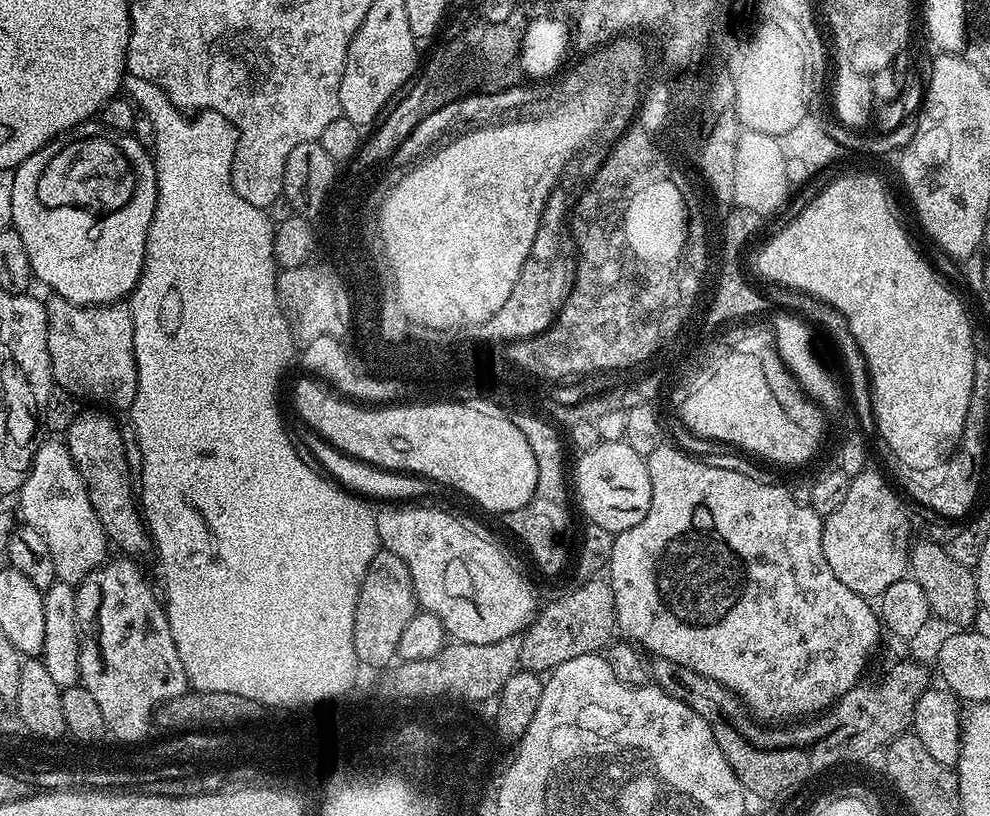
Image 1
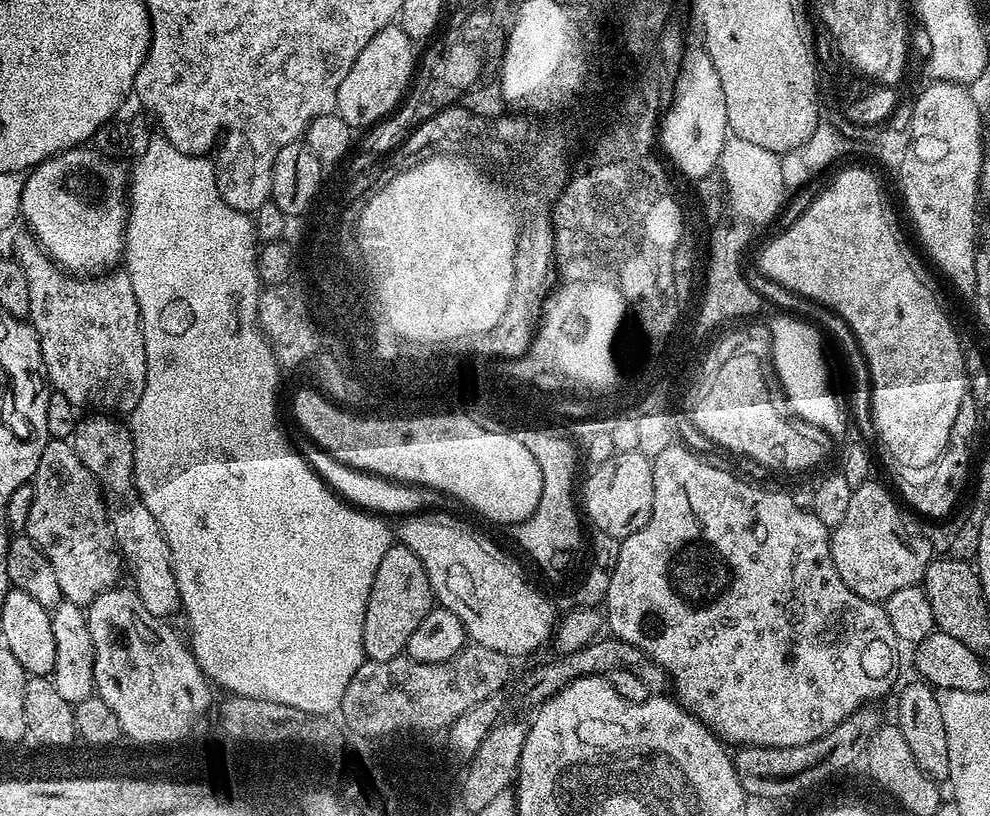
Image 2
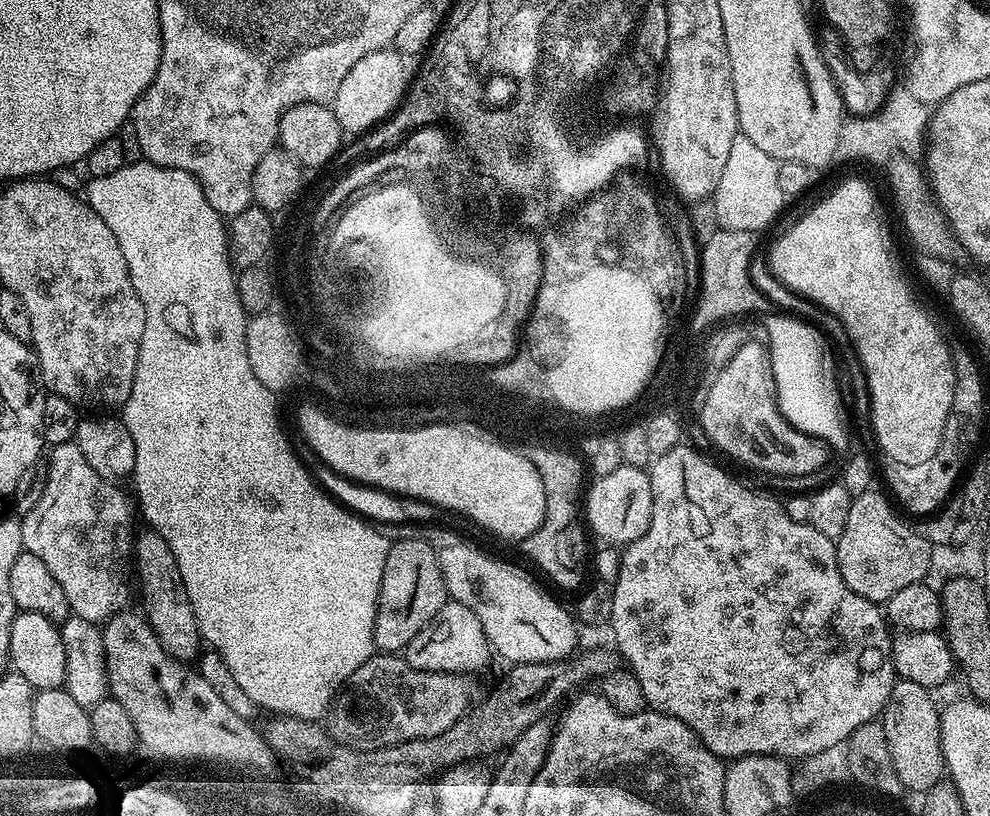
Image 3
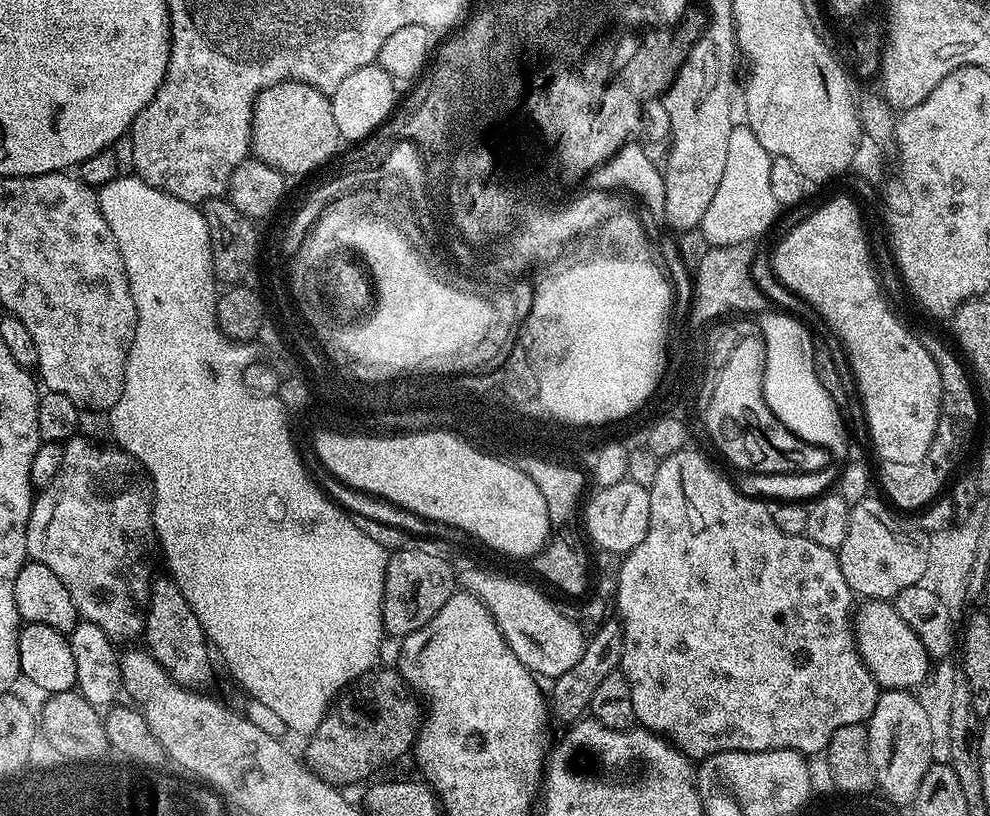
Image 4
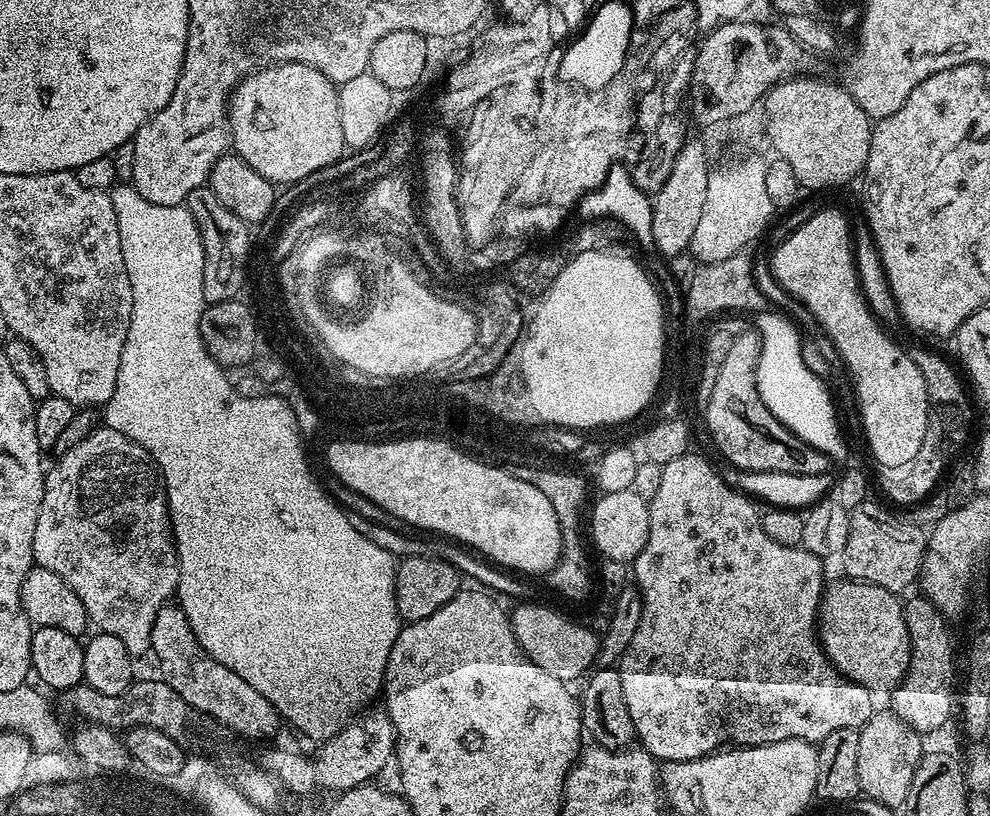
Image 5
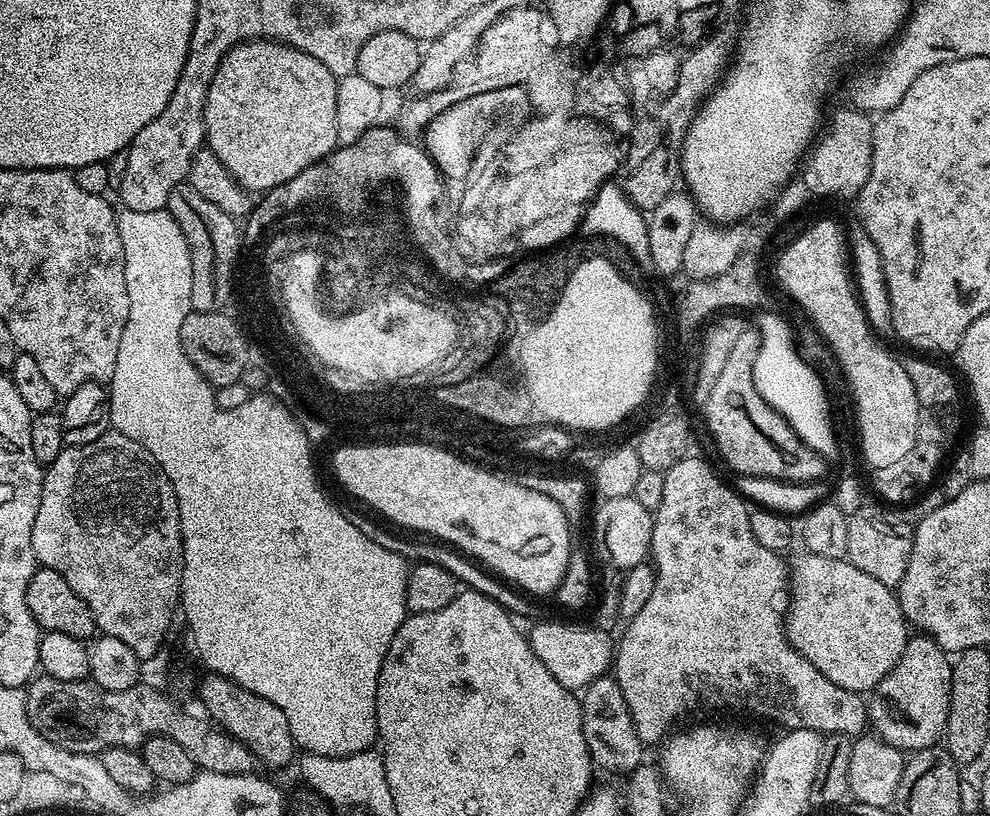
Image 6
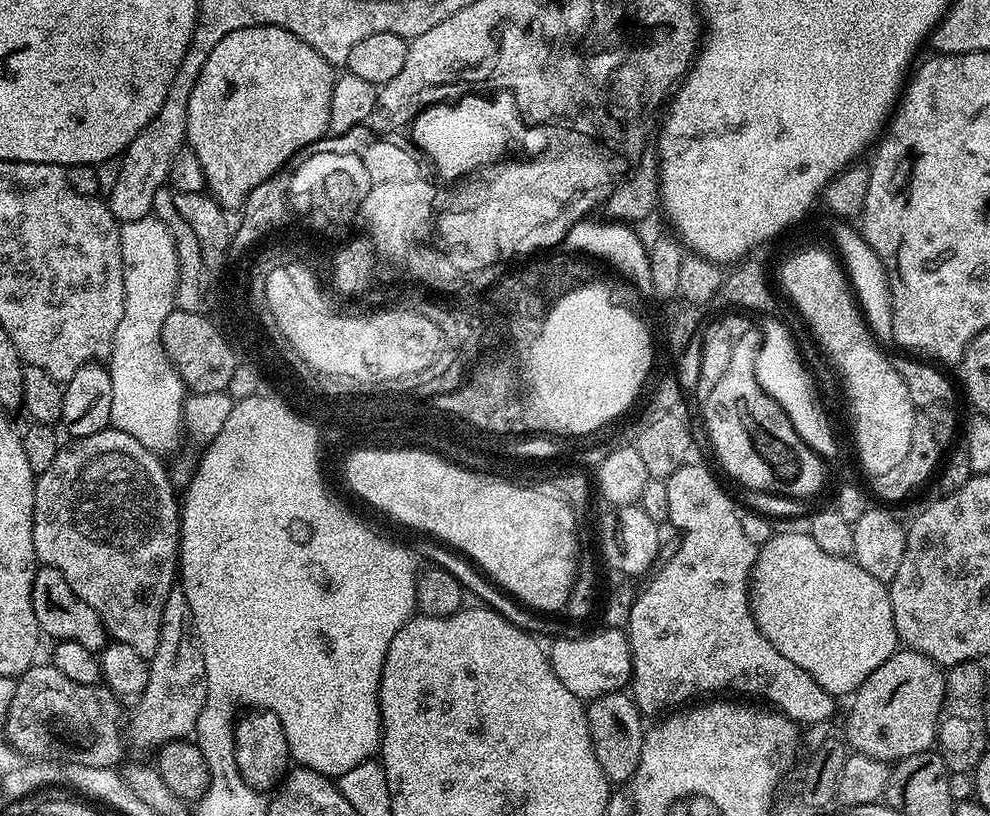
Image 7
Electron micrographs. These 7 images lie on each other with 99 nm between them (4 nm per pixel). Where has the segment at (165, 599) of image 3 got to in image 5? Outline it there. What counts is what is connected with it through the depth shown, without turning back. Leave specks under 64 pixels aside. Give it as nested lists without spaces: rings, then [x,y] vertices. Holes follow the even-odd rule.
[[[166,606],[158,614],[154,620],[150,652],[153,657],[156,655],[163,681],[179,689],[181,696],[187,697],[197,711],[207,714],[229,733],[237,732],[248,740],[268,740],[282,725],[282,717],[276,707],[262,698],[262,694],[258,694],[250,682],[238,678],[234,670],[226,670],[226,666],[206,654],[180,607]]]

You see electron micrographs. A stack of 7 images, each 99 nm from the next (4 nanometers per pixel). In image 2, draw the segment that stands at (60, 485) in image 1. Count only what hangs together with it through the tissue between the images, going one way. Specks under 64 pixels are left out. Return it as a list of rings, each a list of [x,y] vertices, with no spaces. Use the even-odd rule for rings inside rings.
[[[49,439],[46,450],[42,450],[42,458],[38,458],[38,470],[31,486],[32,505],[26,535],[38,545],[42,554],[46,554],[46,558],[50,558],[50,566],[54,566],[54,575],[58,578],[58,587],[62,589],[64,599],[87,606],[91,600],[98,598],[98,594],[117,587],[121,583],[122,561],[110,530],[104,499],[100,496],[100,487],[95,478],[90,470],[86,470],[86,466],[82,466],[68,440]]]

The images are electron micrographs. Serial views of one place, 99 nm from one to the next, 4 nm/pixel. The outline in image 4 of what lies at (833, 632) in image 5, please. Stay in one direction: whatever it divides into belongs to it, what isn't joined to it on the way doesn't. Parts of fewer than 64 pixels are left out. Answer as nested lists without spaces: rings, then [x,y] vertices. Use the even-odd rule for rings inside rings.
[[[864,600],[854,612],[854,631],[856,647],[864,657],[864,664],[872,672],[881,689],[907,688],[916,690],[929,679],[930,657],[926,646],[902,622],[902,614],[898,614],[895,603],[887,600]]]

